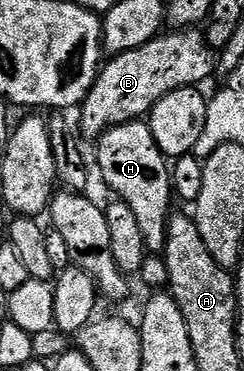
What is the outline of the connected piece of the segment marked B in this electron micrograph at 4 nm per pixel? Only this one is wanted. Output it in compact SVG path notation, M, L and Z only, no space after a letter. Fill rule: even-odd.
M201 30L160 33L155 39L148 41L148 45L140 45L140 49L113 56L99 70L96 81L80 108L81 134L94 141L117 123L141 120L149 116L160 97L181 87L198 87L210 74L213 76L215 71L215 52L207 45L206 36Z

